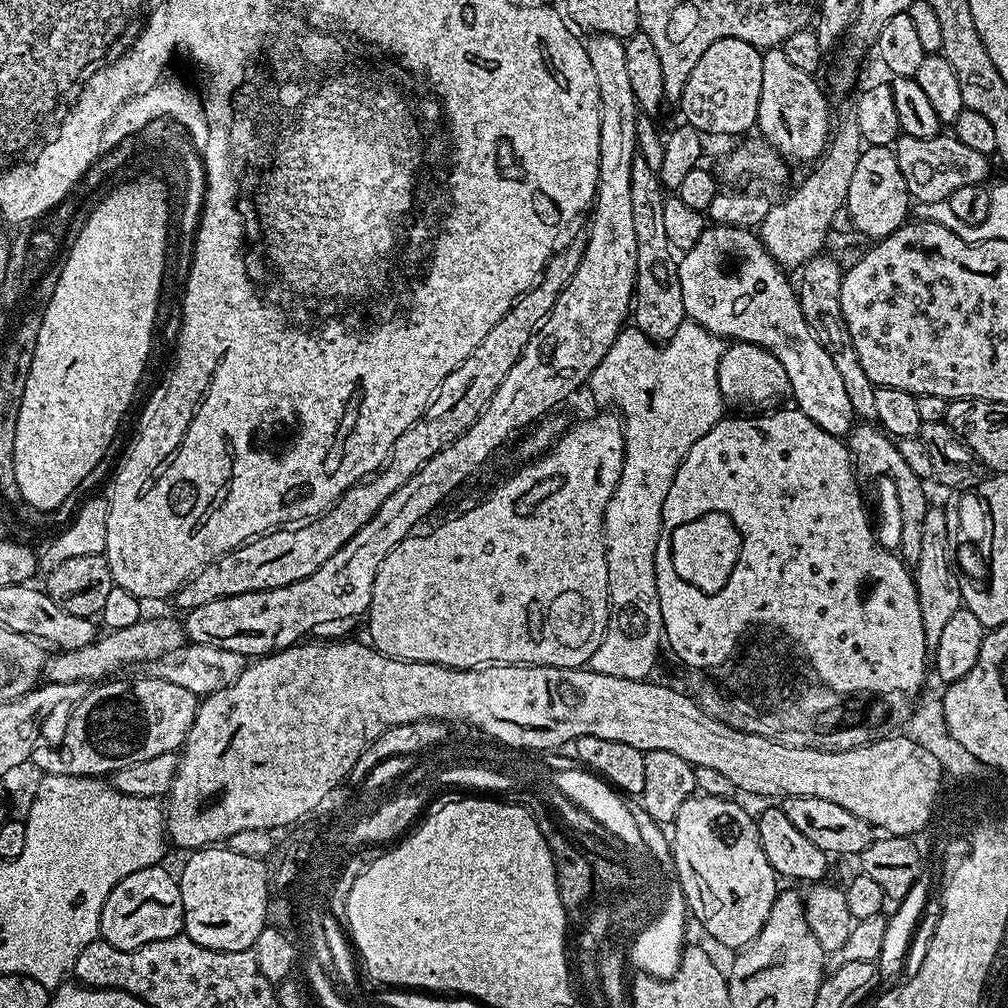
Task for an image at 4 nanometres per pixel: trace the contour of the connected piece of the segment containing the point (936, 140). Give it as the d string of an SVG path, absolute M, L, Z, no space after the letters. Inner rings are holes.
M901 134L896 140L894 151L898 158L898 170L902 170L902 178L906 178L908 194L913 201L921 200L924 204L936 204L940 200L941 203L947 201L948 196L954 194L954 190L958 190L961 186L984 184L987 181L989 157L978 150L970 150L970 146L966 146L966 142L959 140L955 134L944 135L914 138Z

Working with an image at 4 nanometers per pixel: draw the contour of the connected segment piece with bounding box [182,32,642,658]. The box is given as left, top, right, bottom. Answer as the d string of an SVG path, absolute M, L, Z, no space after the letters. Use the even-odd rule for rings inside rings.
M601 32L589 35L584 45L586 54L590 58L590 67L594 69L594 78L598 82L598 98L600 99L600 149L598 150L598 182L596 183L596 199L591 205L592 225L588 228L588 241L583 241L582 251L580 253L580 261L578 262L578 270L574 270L574 274L570 278L570 282L562 290L562 294L558 294L558 298L554 302L554 306L550 310L550 314L544 319L542 327L537 331L535 336L530 338L530 342L526 342L526 350L522 350L522 354L518 358L518 362L514 362L514 366L510 366L510 374L506 374L506 378L502 378L502 386L498 386L498 390L494 390L494 398L490 398L490 402L482 410L482 414L470 426L470 430L466 430L466 434L462 434L450 446L446 446L442 450L438 450L438 454L434 454L434 458L430 458L430 462L426 462L426 466L422 466L422 470L418 470L410 477L408 481L402 485L399 490L394 490L394 494L390 494L390 498L386 498L386 502L382 502L382 506L378 510L378 514L374 514L374 518L370 518L370 522L366 522L366 526L362 526L362 530L358 530L358 534L354 534L354 538L350 538L350 542L346 542L346 546L342 546L342 550L338 550L338 554L334 554L334 558L326 558L326 562L322 562L322 566L318 566L318 570L314 570L314 574L310 574L306 578L302 578L298 582L294 582L290 586L282 586L281 588L271 588L270 590L262 590L261 592L251 592L250 594L238 594L237 596L223 596L214 602L206 602L206 606L198 606L192 609L183 617L184 635L191 643L205 644L206 646L218 646L222 650L234 650L234 654L242 654L246 658L259 658L274 652L279 652L282 648L290 648L293 644L303 641L307 632L316 631L320 638L340 638L348 632L356 624L356 616L363 617L365 613L371 609L372 595L374 594L374 578L378 574L378 566L382 566L382 562L390 554L390 550L394 550L394 546L398 546L409 536L417 531L416 524L420 524L463 480L468 480L488 459L491 458L492 452L496 452L519 428L527 429L529 426L535 425L537 422L545 419L567 396L575 394L579 388L583 389L587 385L588 380L594 374L594 370L598 366L598 362L602 362L602 358L606 358L606 354L610 350L610 346L614 346L614 338L620 333L621 328L625 327L627 318L634 308L634 293L636 290L636 259L638 258L638 242L634 234L634 213L630 199L630 166L634 166L634 158L638 154L636 148L636 123L642 119L642 113L636 106L634 98L634 86L630 86L630 78L626 67L626 50L624 49L624 41L619 40L617 36L610 34L602 34Z

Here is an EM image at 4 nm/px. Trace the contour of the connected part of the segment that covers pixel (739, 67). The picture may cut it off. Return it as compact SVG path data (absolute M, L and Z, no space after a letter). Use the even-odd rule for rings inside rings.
M723 36L718 42L694 62L694 70L690 70L690 78L686 78L686 86L682 90L678 107L683 119L694 126L702 134L712 136L740 136L743 132L753 131L758 118L758 98L762 98L762 52L750 42L742 42L736 36Z

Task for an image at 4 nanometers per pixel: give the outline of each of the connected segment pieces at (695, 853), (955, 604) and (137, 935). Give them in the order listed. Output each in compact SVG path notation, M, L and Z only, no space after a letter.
M694 794L682 806L670 828L670 841L674 876L680 879L679 891L687 900L689 913L705 928L708 934L718 938L723 945L739 950L744 948L762 930L766 918L778 895L776 871L766 862L766 852L760 845L757 821L735 799Z
M929 506L926 510L926 519L922 525L922 550L918 553L918 562L914 566L914 579L918 610L922 610L922 630L926 634L929 649L934 650L938 646L938 638L942 638L943 628L962 606L956 570L952 567L952 554L948 551L948 531L943 507Z
M164 866L143 868L118 882L102 906L100 936L118 950L134 950L150 942L181 935L184 930L184 911L180 881Z

